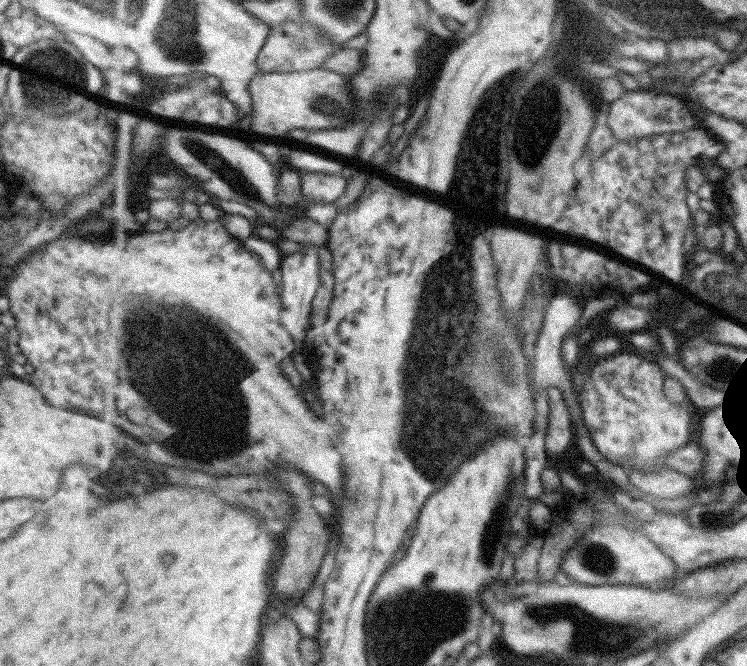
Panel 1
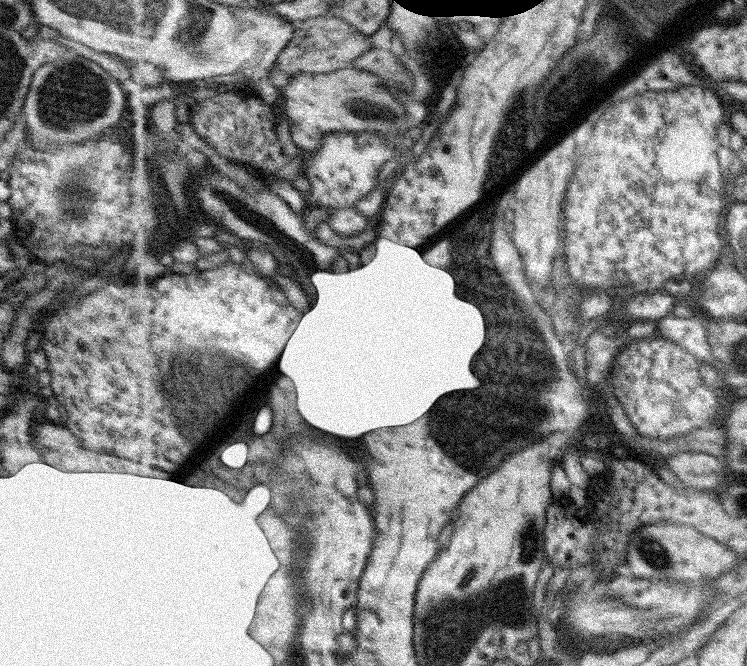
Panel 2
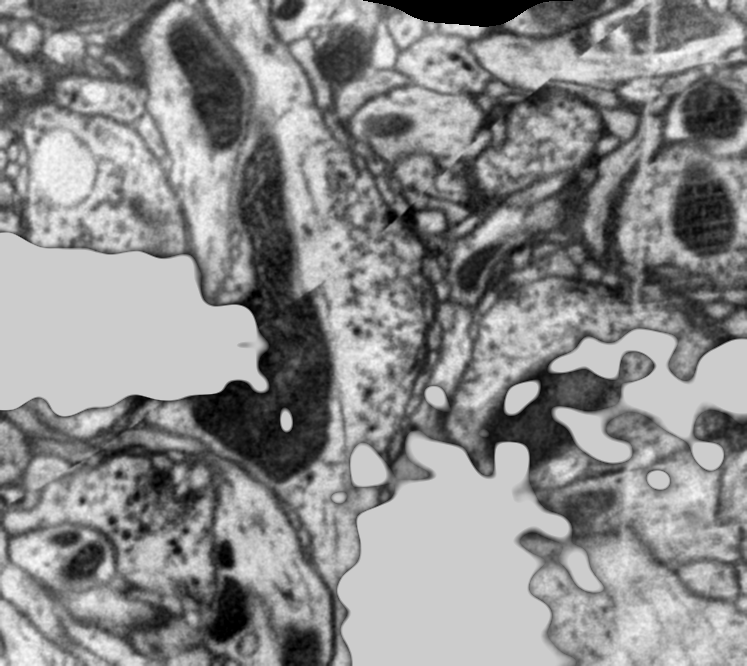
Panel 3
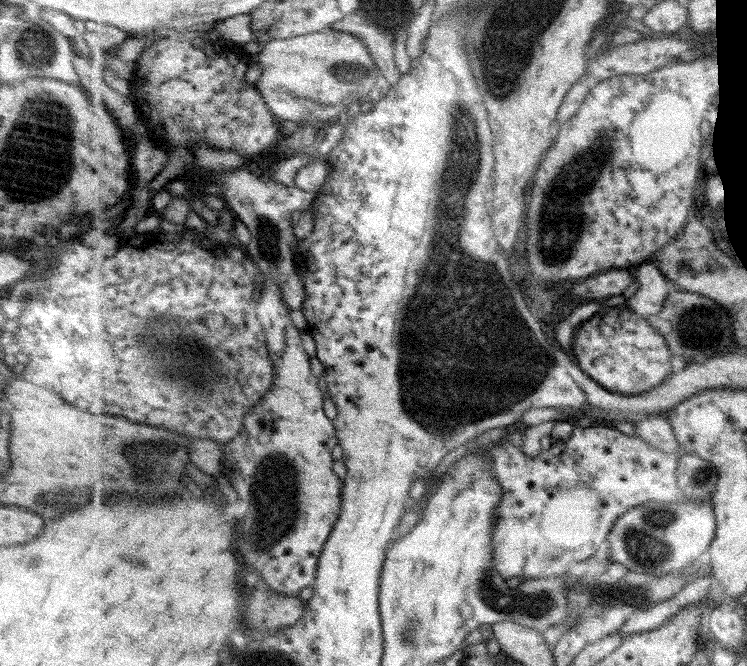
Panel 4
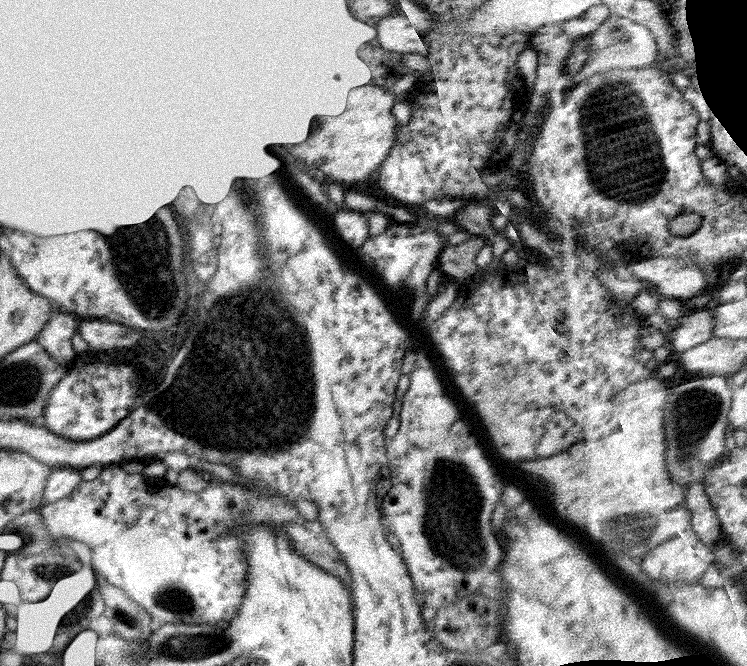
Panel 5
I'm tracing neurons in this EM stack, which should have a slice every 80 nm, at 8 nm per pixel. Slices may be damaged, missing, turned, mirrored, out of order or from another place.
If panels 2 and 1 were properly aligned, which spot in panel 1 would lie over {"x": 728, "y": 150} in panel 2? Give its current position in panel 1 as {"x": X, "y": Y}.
{"x": 699, "y": 199}

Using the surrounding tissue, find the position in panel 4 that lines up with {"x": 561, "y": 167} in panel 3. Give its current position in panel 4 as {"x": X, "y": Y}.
{"x": 180, "y": 117}

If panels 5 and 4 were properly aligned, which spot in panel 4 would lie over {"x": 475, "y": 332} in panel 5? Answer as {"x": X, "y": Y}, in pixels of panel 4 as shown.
{"x": 203, "y": 293}

